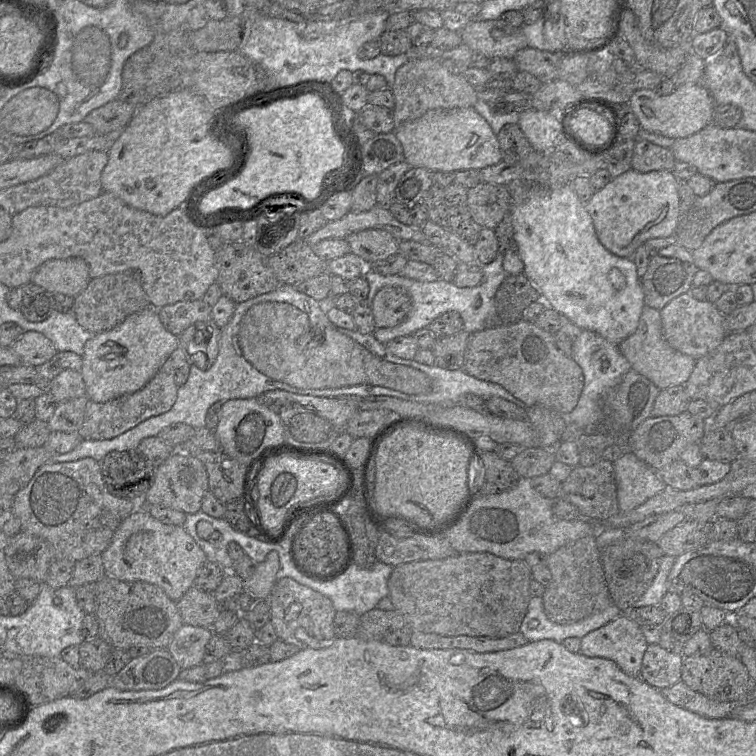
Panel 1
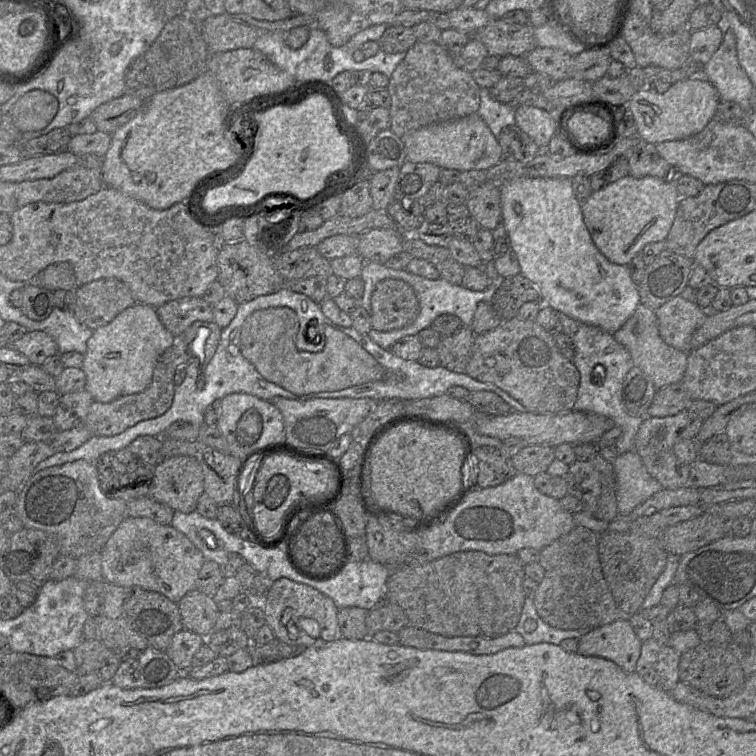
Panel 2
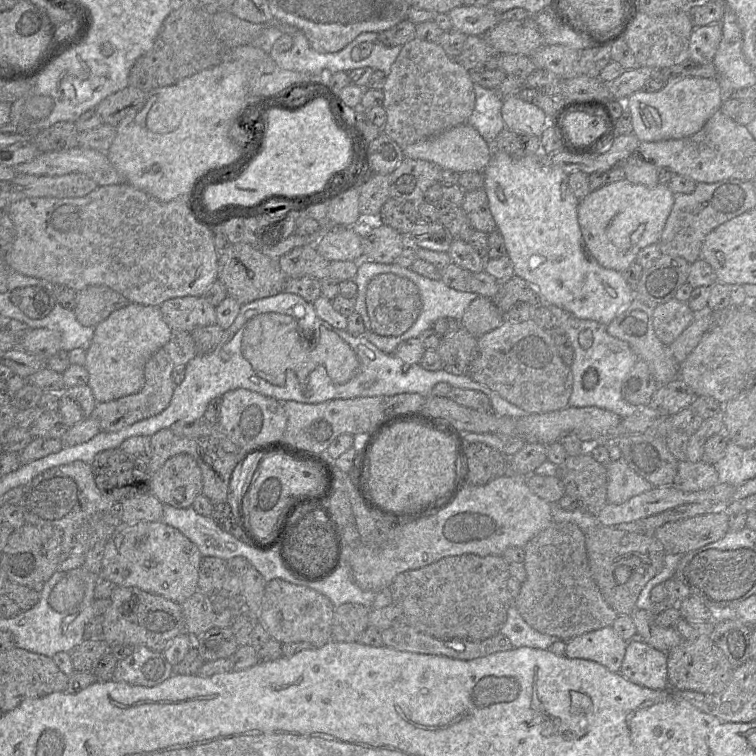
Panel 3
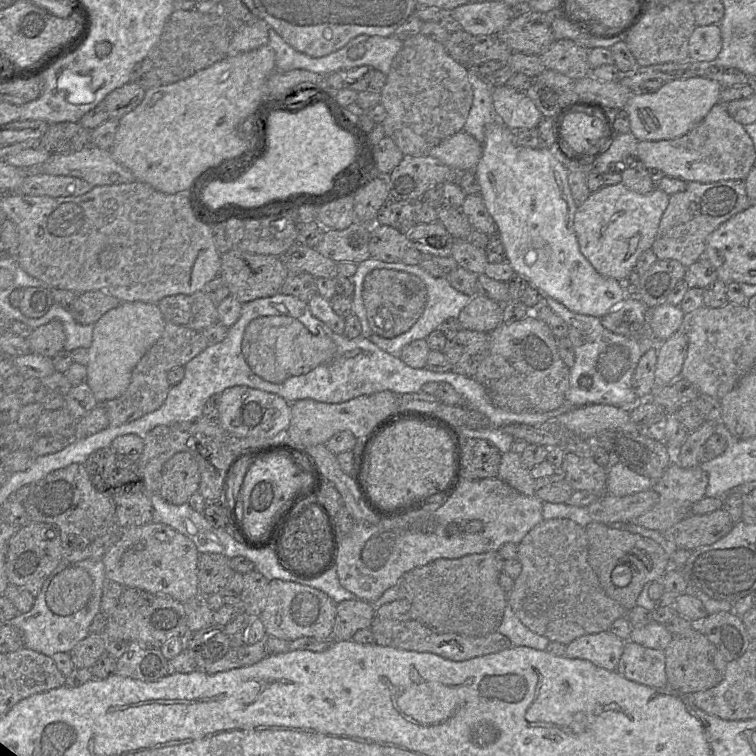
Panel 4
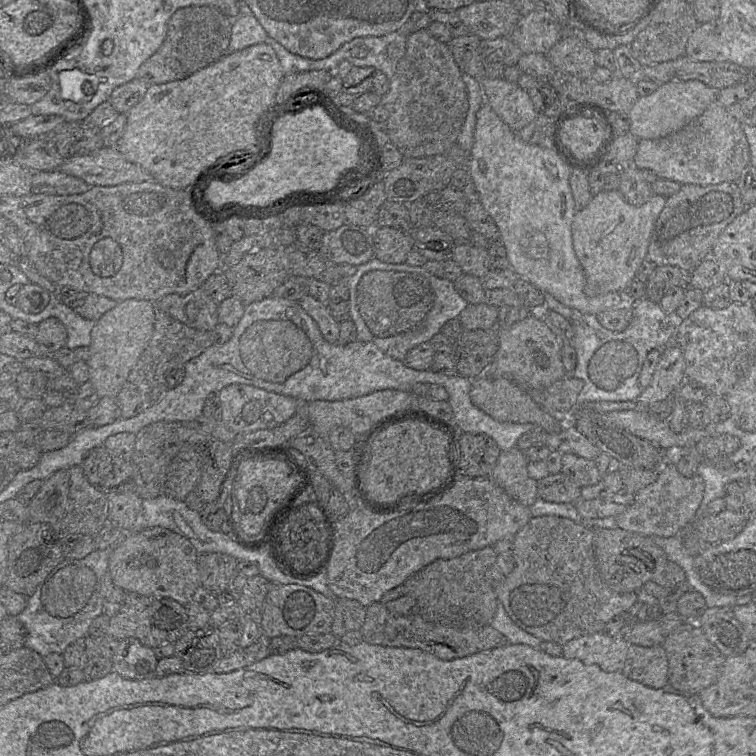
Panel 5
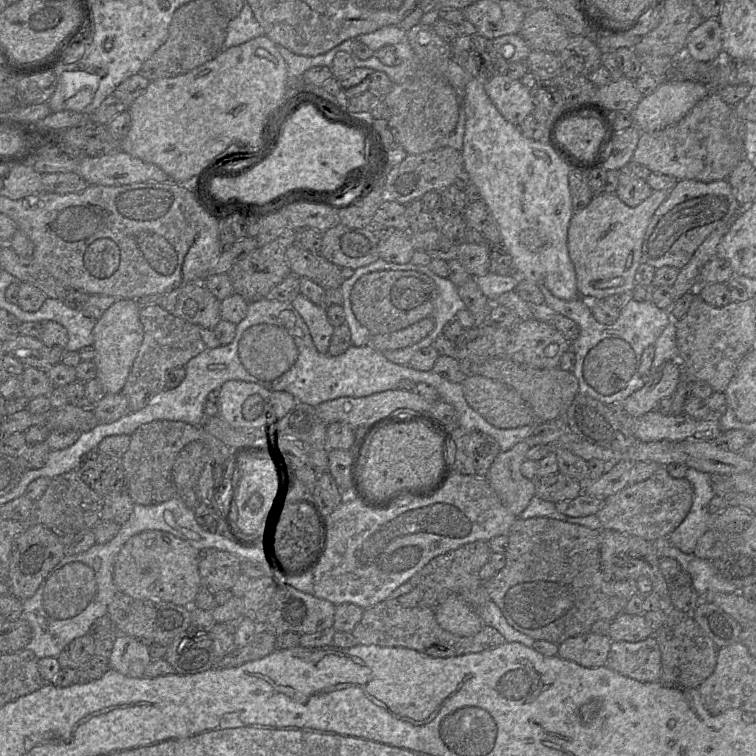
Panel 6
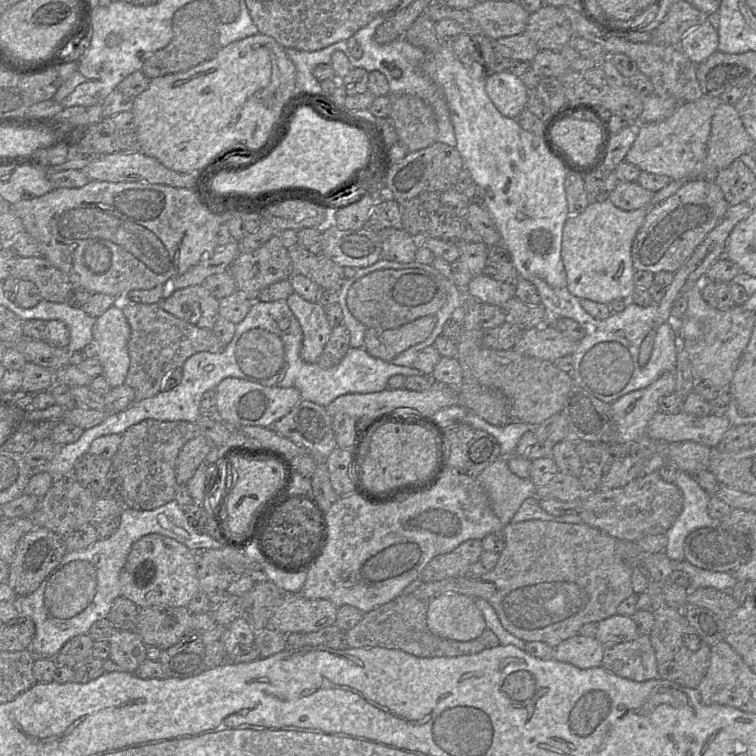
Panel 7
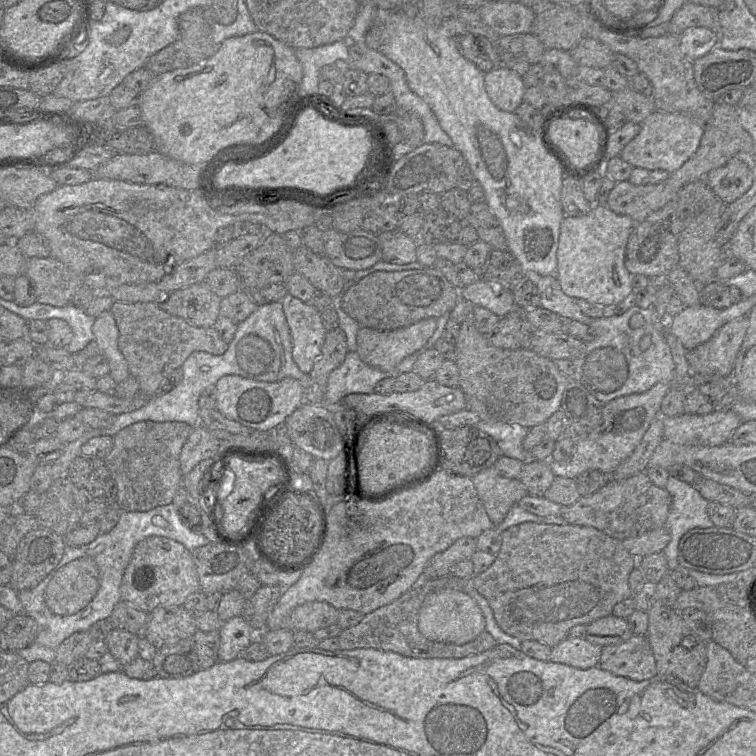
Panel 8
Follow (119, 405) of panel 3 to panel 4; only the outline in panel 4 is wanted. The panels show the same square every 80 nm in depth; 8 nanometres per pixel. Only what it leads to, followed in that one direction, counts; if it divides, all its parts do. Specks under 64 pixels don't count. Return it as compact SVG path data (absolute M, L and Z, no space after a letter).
M166 322L161 337L133 369L126 391L121 396L103 403L108 414L109 426L120 426L157 410L164 403L171 387L168 380L169 371L175 367L184 367L207 346L202 331Z

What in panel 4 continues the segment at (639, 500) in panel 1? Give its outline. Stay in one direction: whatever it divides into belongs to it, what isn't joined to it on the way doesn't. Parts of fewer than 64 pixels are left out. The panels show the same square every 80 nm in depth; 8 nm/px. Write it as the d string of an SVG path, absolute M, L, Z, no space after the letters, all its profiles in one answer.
M621 462L608 469L607 492L623 497L652 489L654 481L642 476Z

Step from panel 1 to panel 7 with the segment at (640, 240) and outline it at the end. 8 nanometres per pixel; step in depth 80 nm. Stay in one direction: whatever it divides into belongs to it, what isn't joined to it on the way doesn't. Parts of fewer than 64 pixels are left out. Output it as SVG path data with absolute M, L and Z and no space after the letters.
M697 179L672 180L667 186L654 193L651 205L633 211L625 211L616 207L610 200L603 202L591 201L579 215L570 215L562 235L561 257L567 276L566 288L579 299L610 304L618 299L631 299L635 289L631 249L637 231L643 224L651 208L675 194L687 181Z

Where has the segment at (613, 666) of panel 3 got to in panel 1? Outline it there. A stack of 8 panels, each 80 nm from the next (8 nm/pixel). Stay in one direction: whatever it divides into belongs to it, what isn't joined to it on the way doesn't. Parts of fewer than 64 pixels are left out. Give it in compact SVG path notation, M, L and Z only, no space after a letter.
M622 614L581 638L579 653L612 660L625 674L640 677L647 646L640 626Z

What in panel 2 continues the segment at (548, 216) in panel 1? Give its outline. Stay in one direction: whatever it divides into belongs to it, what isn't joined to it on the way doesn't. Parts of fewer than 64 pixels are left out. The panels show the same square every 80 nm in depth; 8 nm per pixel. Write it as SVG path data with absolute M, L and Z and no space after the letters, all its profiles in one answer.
M519 178L500 185L501 192L501 222L510 239L513 251L520 265L520 274L529 279L539 290L543 304L547 304L556 312L563 313L579 322L597 326L610 334L614 334L633 315L640 303L638 287L633 283L628 265L619 265L610 262L596 247L584 223L582 204L579 203L573 192L571 179L557 178Z

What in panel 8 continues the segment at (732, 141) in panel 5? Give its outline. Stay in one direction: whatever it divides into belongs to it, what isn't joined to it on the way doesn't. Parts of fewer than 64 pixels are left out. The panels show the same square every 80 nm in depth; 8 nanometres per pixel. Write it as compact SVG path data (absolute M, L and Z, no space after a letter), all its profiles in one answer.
M654 110L641 124L639 133L623 148L620 158L633 167L662 169L669 173L678 170L698 149L704 126L687 114Z

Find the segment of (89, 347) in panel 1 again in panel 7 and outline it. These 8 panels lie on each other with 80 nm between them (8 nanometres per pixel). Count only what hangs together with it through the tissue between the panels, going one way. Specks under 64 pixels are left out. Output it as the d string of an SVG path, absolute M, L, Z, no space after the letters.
M122 303L115 304L96 318L93 326L93 340L97 344L97 357L103 366L103 375L112 388L125 383L130 366L128 342L130 326L123 313Z

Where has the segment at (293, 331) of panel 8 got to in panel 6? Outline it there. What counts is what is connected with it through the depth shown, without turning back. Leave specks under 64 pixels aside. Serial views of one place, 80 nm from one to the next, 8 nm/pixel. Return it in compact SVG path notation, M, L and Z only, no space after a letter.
M301 293L291 303L307 325L316 349L327 353L335 326L328 319L326 306L313 303Z

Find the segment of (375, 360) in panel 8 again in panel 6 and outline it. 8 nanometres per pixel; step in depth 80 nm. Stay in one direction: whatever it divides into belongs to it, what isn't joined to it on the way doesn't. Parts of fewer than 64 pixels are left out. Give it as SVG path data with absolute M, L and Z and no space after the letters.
M426 317L404 329L372 335L370 344L380 352L405 348L421 341L433 328L433 318Z

